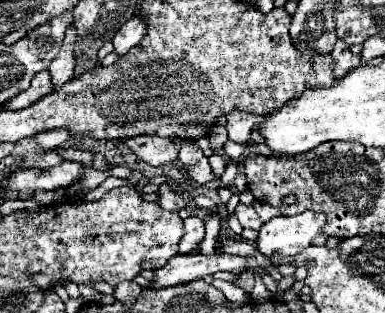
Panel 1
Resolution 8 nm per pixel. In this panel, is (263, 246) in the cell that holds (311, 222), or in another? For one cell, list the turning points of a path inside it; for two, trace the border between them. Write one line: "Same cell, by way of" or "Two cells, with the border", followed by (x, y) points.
Same cell, by way of (302, 233)

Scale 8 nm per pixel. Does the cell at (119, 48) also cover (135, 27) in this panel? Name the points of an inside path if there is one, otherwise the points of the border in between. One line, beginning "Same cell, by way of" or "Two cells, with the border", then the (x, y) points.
Same cell, by way of (130, 38)

